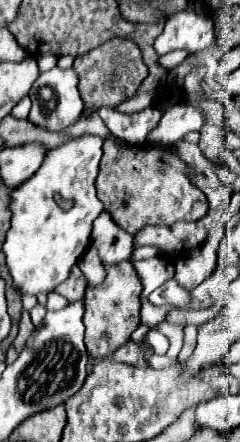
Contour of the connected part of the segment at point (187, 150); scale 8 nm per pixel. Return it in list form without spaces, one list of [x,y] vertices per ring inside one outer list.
[[[178,141],[176,143],[176,153],[178,153],[178,157],[180,159],[184,159],[188,165],[194,165],[200,173],[212,173],[214,171],[214,163],[210,161],[210,159],[206,159],[204,155],[202,155],[202,151],[200,151],[200,147],[198,145],[192,145],[192,143],[184,143],[184,141]]]

